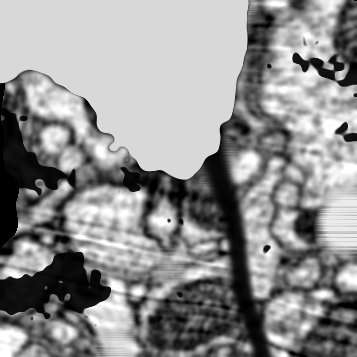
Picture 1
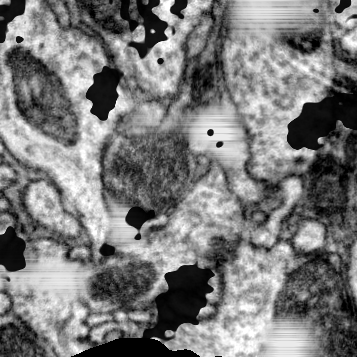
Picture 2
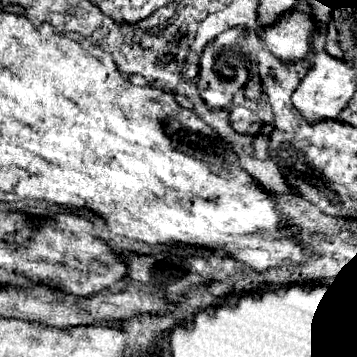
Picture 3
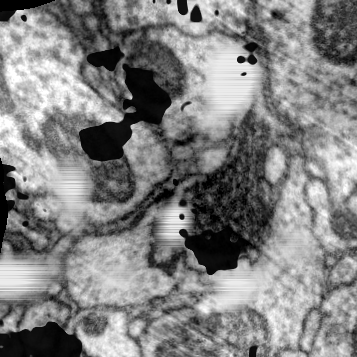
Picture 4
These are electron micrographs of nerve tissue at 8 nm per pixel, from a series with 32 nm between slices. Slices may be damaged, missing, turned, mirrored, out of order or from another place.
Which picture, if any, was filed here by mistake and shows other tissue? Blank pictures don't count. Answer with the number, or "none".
3

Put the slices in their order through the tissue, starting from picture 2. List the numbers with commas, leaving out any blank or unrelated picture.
2, 1, 4

